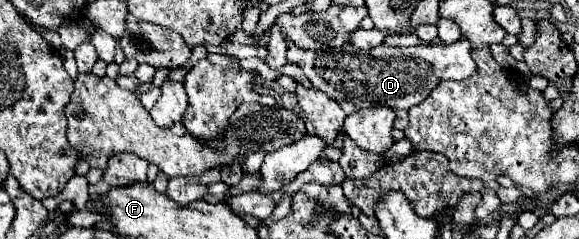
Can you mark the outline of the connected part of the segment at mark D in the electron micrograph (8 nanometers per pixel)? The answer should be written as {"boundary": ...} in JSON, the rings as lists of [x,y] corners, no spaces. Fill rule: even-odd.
{"boundary":[[[459,39],[451,45],[421,45],[421,47],[389,47],[381,45],[371,51],[363,51],[355,45],[343,45],[341,49],[305,51],[289,45],[287,59],[299,63],[305,77],[313,87],[321,89],[335,101],[349,101],[357,107],[391,107],[411,109],[419,105],[441,79],[467,79],[477,71],[471,59],[471,43]]]}

